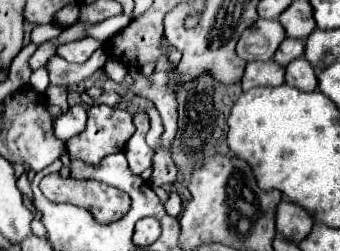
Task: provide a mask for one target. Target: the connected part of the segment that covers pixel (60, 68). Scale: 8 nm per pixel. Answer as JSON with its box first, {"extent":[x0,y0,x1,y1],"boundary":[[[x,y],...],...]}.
{"extent":[47,48,105,86],"boundary":[[[99,48],[87,62],[83,64],[75,64],[67,62],[60,56],[51,56],[47,62],[47,70],[49,72],[50,84],[56,86],[71,86],[77,84],[81,80],[85,80],[87,76],[95,74],[97,70],[101,70],[105,66],[105,50]]]}

